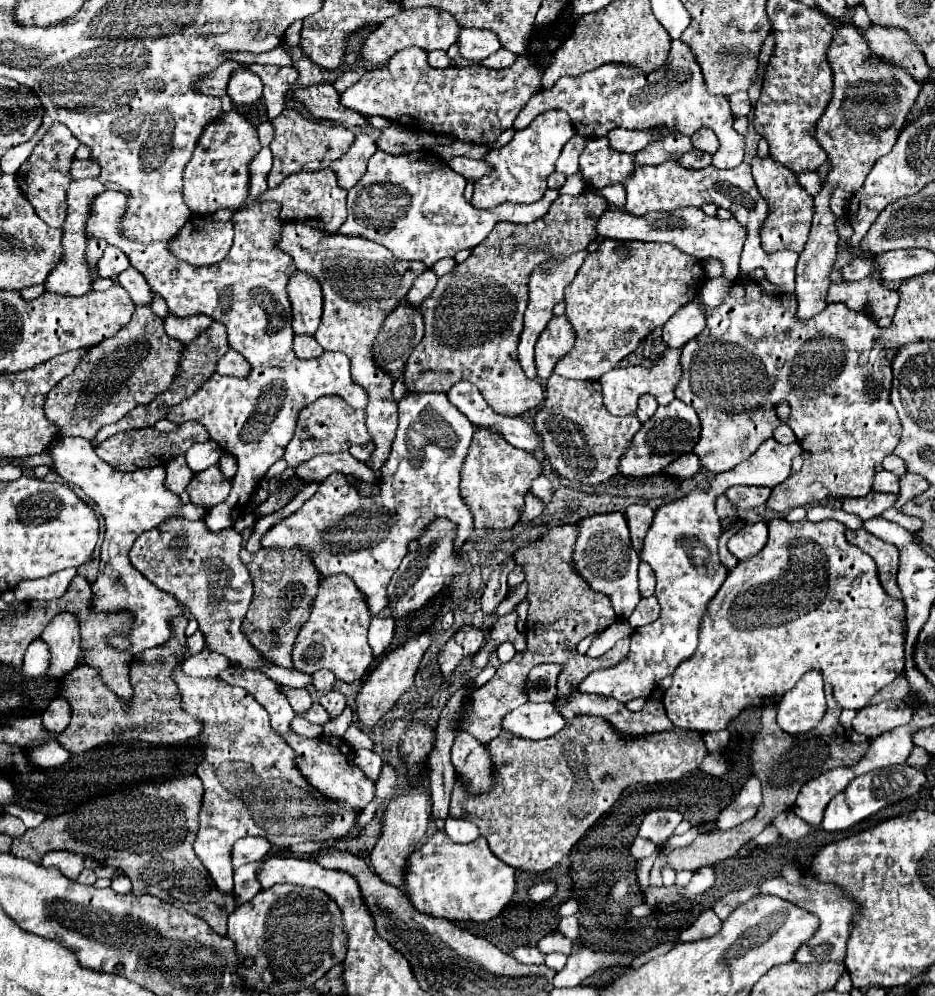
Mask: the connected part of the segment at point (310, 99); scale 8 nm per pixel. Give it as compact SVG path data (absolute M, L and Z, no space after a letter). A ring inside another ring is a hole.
M313 85L309 89L297 89L295 95L307 105L313 117L339 121L345 127L371 127L369 117L341 105L339 93L333 85Z

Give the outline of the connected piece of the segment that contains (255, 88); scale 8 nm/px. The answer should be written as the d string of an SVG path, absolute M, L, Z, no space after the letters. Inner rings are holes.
M241 69L233 73L227 85L227 93L235 105L251 105L263 95L263 83L251 71Z

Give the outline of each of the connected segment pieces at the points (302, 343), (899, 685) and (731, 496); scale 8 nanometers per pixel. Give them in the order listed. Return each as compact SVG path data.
M295 335L293 351L295 351L297 359L313 359L323 353L321 345L313 337L299 337L299 335Z
M899 675L891 685L887 685L885 689L881 689L876 693L870 701L870 704L880 703L885 700L899 700L904 701L909 695L909 685L905 675Z
M735 485L735 487L727 489L725 495L737 507L737 511L743 511L743 509L753 509L753 507L765 505L767 499L771 497L771 489L769 487L743 487L743 485Z

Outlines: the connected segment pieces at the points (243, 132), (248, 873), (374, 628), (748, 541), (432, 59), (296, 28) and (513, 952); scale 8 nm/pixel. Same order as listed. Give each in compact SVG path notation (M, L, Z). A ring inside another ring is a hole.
M223 111L217 121L205 127L183 171L183 199L187 207L199 215L213 215L225 207L239 209L249 197L249 165L259 151L257 129L239 111Z
M265 859L235 869L235 897L237 897L237 905L251 901L261 891L261 883L257 881L257 873L259 873L259 867L263 863L265 863Z
M371 615L371 623L369 623L369 645L373 649L375 655L381 655L393 637L393 619L391 617L379 617L379 615Z
M759 521L759 523L749 523L743 529L739 529L727 543L729 551L739 559L747 559L757 555L767 543L767 523Z
M431 51L427 59L431 67L451 67L451 57L447 55L447 51Z
M295 21L295 23L289 25L289 29L285 31L283 41L285 41L289 47L299 47L299 35L301 35L301 21Z
M511 947L509 949L509 955L515 957L517 961L523 961L523 963L529 963L529 965L537 965L537 963L543 963L543 953L537 949L537 947Z

